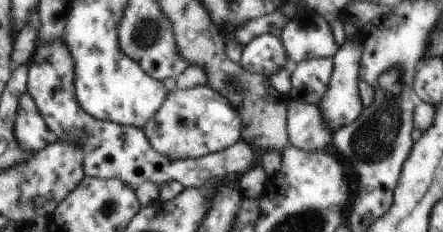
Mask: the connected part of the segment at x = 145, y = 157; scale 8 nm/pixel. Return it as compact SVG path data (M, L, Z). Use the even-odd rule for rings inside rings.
M62 38L49 45L37 44L35 54L32 56L29 66L27 93L33 98L33 101L36 102L37 109L43 114L48 128L59 140L61 137L67 135L82 144L82 149L84 150L83 167L84 175L86 176L99 179L117 178L118 180L124 181L133 188L133 190L147 181L154 182L159 187L175 182L181 184L184 189L187 189L188 187L200 188L213 181L223 182L231 181L235 177L241 178L244 173L247 173L253 166L258 164L251 145L241 140L233 144L232 147L203 157L198 157L197 159L175 161L156 152L156 150L152 148L151 142L148 141L147 134L143 133L141 129L119 125L110 121L101 121L85 112L83 108L80 108L80 105L74 98L74 63L72 62L72 54L69 53L68 46L64 44Z

